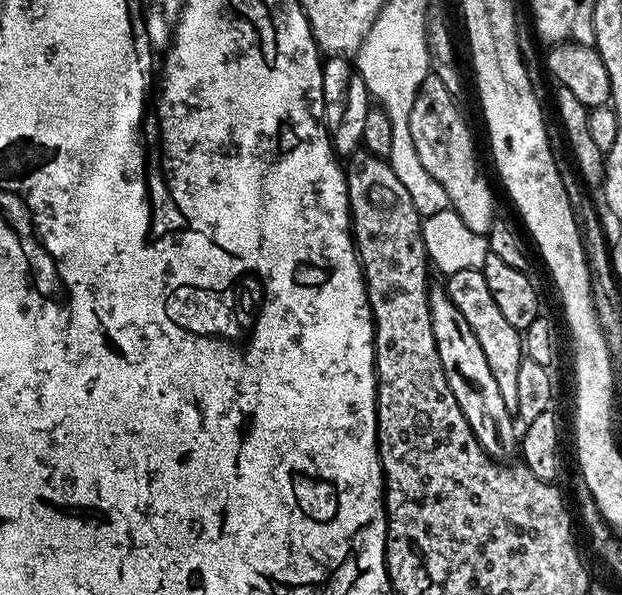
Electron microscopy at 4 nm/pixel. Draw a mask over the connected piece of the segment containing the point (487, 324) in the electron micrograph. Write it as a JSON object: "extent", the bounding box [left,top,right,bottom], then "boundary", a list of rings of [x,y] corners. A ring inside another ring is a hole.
{"extent":[444,268,524,409],"boundary":[[[481,268],[476,270],[456,270],[456,274],[445,277],[444,287],[452,302],[456,302],[456,310],[464,314],[464,319],[468,321],[468,326],[472,326],[472,334],[476,334],[476,339],[484,349],[484,354],[491,357],[488,362],[489,368],[492,369],[492,378],[496,378],[502,389],[500,395],[504,397],[504,406],[514,409],[516,406],[517,373],[520,370],[520,359],[524,349],[522,346],[523,333],[516,326],[511,326],[505,320],[504,314],[500,314],[500,309],[496,306],[496,301],[492,299],[492,293],[488,290],[488,282],[484,282],[484,274]],[[497,356],[514,356],[511,364],[508,366],[508,376],[502,373]]]}

